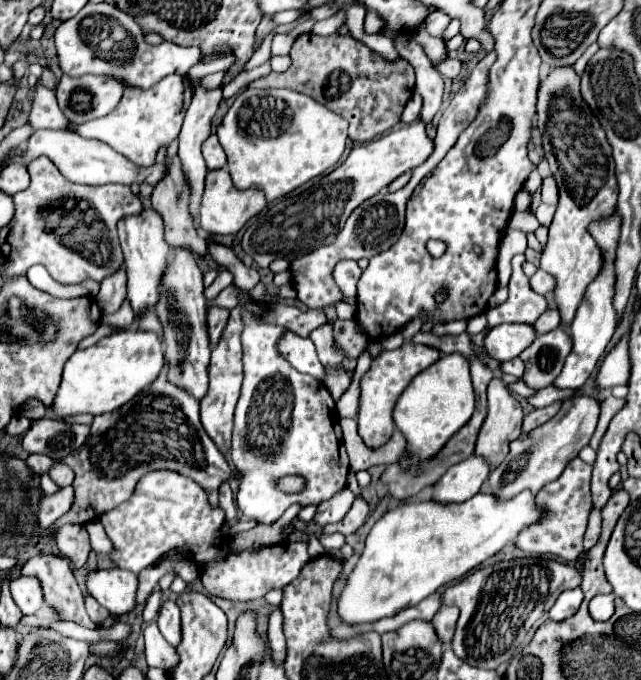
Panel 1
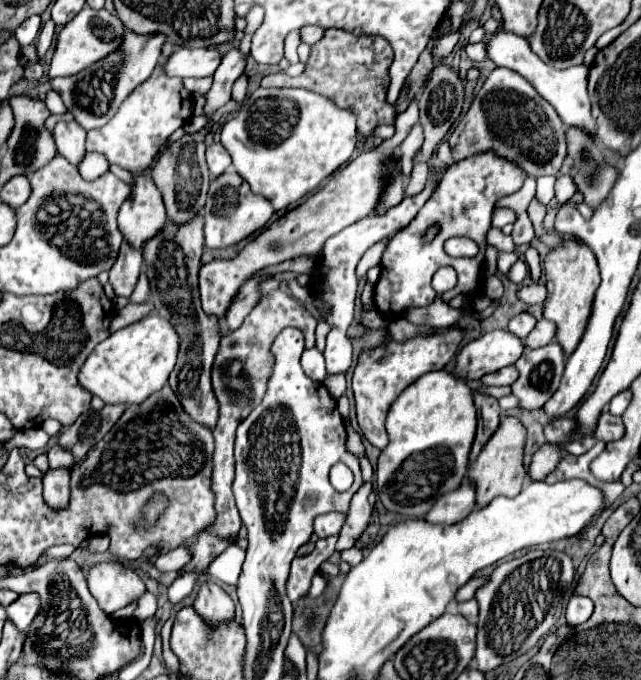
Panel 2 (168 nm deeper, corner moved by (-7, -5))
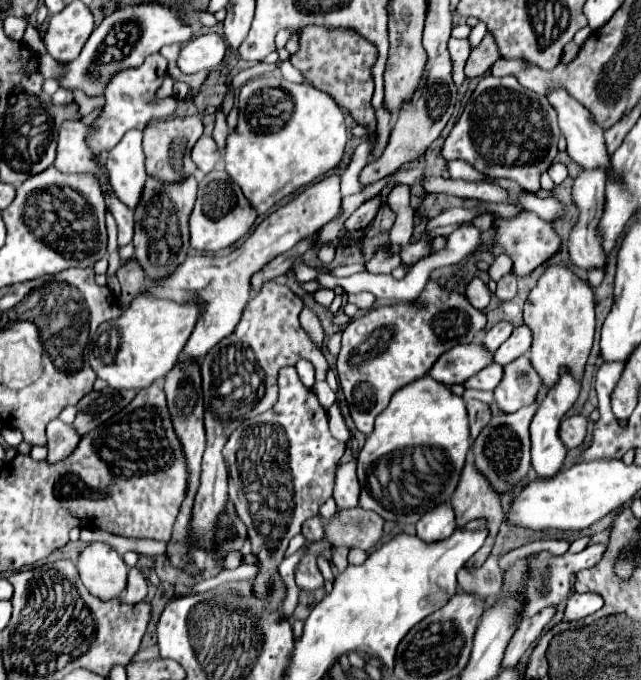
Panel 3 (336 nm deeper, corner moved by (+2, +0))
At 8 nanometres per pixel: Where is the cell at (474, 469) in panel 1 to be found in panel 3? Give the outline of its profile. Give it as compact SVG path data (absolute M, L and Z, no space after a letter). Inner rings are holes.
M436 507L426 513L416 523L416 535L426 543L436 543L440 539L448 539L454 533L454 511L452 507Z

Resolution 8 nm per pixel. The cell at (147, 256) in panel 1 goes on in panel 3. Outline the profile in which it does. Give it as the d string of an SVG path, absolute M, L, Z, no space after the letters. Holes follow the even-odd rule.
M130 129L120 143L110 149L106 159L106 169L114 193L134 209L138 205L138 195L142 195L142 183L146 181L144 153L142 153L142 131Z

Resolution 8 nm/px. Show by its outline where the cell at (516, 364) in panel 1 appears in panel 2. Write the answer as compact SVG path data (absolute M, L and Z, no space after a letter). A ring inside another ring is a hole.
M505 366L497 372L491 372L481 378L485 386L511 386L519 378L519 370L515 366Z

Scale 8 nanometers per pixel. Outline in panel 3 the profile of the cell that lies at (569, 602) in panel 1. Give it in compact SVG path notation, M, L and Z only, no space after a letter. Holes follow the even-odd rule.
M574 593L568 599L566 611L564 611L564 619L566 621L576 621L576 619L584 619L592 613L596 613L598 609L602 609L604 599L600 595L594 593Z

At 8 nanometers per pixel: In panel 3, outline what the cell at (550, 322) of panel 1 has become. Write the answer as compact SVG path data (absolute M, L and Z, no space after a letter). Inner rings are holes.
M520 325L512 331L512 335L508 337L506 343L502 343L502 347L494 353L494 361L498 365L508 365L514 359L518 359L520 355L524 355L530 349L532 343L532 335L530 329L526 325Z

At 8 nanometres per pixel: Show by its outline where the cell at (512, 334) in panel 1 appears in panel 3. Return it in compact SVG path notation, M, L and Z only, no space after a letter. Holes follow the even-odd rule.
M476 343L458 345L446 351L444 355L440 355L440 359L430 369L430 375L436 381L450 387L456 383L464 383L470 375L476 375L490 361L492 361L492 355L482 351L482 345L476 345Z

